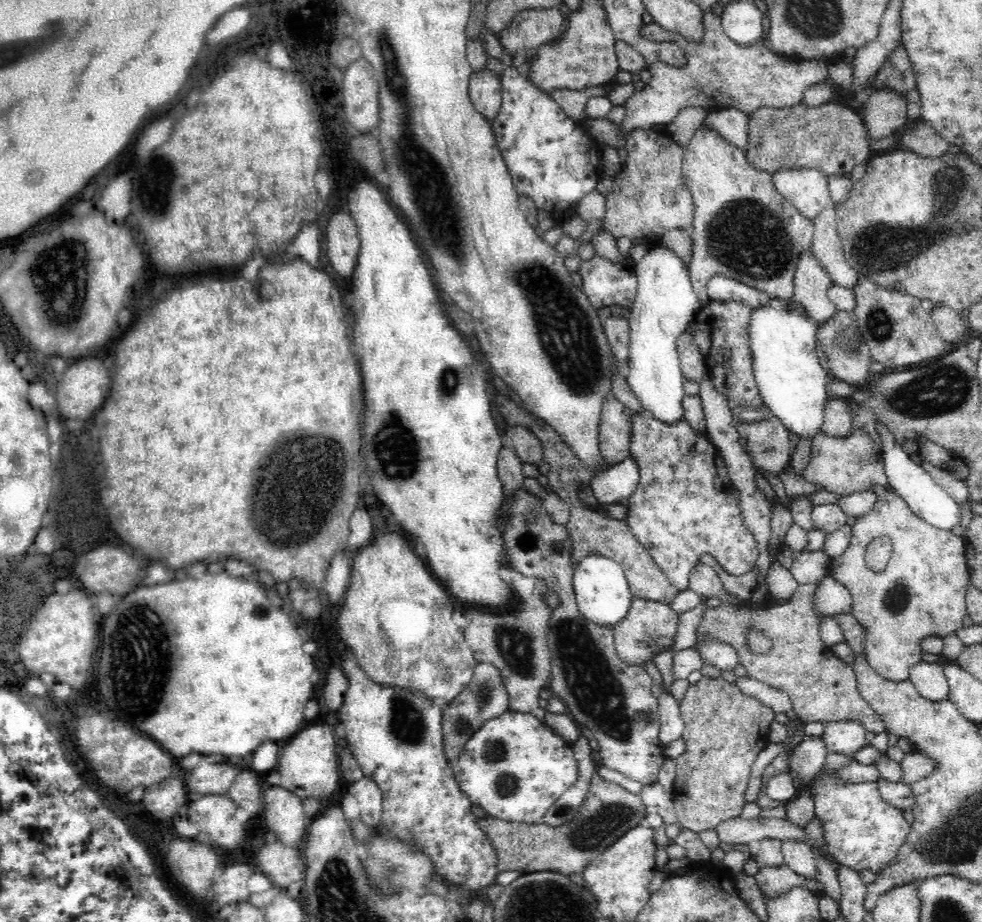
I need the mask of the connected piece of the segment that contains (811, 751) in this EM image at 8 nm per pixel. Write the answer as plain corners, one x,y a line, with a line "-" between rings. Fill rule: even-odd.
806,736
790,756
790,774
798,788
806,788
810,780
822,770
824,760
830,752
822,736

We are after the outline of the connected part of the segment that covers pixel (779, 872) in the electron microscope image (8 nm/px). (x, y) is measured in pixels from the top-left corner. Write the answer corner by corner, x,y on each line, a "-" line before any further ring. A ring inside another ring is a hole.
786,864
774,866
774,868
762,868
754,878
762,890
762,898
778,898
786,894
786,890
790,888
808,888
812,892
822,890
822,884
818,880
812,882
808,878
802,878
794,870
790,870

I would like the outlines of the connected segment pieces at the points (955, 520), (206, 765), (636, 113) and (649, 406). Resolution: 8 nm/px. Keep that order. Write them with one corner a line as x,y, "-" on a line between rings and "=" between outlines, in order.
884,422
876,424
878,428
878,438
882,442
882,452
884,452
884,470
888,476
888,482
892,486
892,490
902,496
902,500
908,504
908,508
918,514
922,520
926,520
928,524
940,528
940,530
948,530
952,532
954,526
960,526
960,510
962,506
958,506
936,482
932,476
926,474
926,470
922,466
918,466
916,462
910,460
910,454
906,454
902,450
902,444
896,442
896,438
892,436
892,432
884,426
=
200,762
194,770
188,770
184,774
186,788
190,796
208,796
210,794
220,794
228,792
232,784
236,782
238,770
234,766
226,764
210,764
210,762
=
712,10
704,12
704,36
700,42
688,42
680,34
664,30
660,24
644,24
642,36
658,42
658,44
676,44
682,48
686,56
684,66
670,66
666,62
652,62
648,70
652,72
652,80
644,90
632,94
632,98
624,104
626,120
618,124
622,134
628,136
632,130
652,130
652,126
660,124
662,132
682,108
688,106
704,106
714,110
734,108
744,114
754,114
760,108
790,108
800,104
804,92
810,90
814,84
824,84
828,78
828,64
826,58
814,60
784,60
782,56
774,54
770,48
764,46
760,40
752,46
740,46
730,40
722,28
722,16
716,16
=
660,238
652,242
648,254
636,264
638,294
626,312
630,322
630,374
626,376
630,390
636,394
644,410
650,410
654,420
676,424
684,420
684,374
680,370
678,336
688,330
690,322
702,318
702,306
690,282
686,264
666,248

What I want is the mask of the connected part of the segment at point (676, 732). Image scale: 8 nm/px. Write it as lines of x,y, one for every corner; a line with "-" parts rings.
664,686
664,692
658,696
658,712
660,712
660,742
664,748
668,748
670,742
684,736
686,722
682,718
680,702
670,694
670,690

